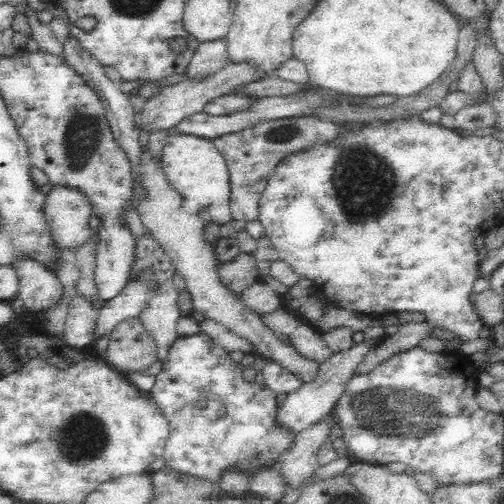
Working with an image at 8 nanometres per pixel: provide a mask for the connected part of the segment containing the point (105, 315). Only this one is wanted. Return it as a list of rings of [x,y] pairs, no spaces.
[[[138,280],[126,285],[116,298],[105,301],[104,306],[96,310],[97,317],[89,344],[94,345],[100,338],[108,336],[123,318],[137,316],[146,297],[147,284]]]

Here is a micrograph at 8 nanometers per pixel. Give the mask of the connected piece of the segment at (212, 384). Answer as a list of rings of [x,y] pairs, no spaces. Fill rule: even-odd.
[[[192,333],[191,335],[176,337],[172,341],[170,348],[162,360],[162,368],[160,368],[160,372],[155,376],[154,385],[147,394],[153,400],[153,403],[156,404],[157,410],[164,417],[164,421],[168,423],[168,438],[166,438],[164,448],[162,448],[162,454],[160,454],[160,457],[164,460],[164,467],[188,476],[193,476],[194,478],[208,480],[208,483],[214,485],[220,485],[223,482],[222,476],[224,474],[241,474],[250,479],[258,473],[276,469],[281,465],[283,459],[295,448],[297,436],[295,430],[291,426],[283,424],[278,418],[278,412],[280,412],[280,406],[278,405],[278,400],[276,400],[278,393],[268,387],[266,383],[258,384],[255,379],[246,379],[243,370],[244,368],[240,361],[236,362],[236,360],[230,359],[230,351],[222,348],[217,343],[213,343],[204,333]]]

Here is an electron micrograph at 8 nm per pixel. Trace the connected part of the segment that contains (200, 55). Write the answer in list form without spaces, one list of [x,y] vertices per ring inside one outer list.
[[[223,40],[199,44],[184,71],[186,81],[202,81],[217,74],[228,63]]]

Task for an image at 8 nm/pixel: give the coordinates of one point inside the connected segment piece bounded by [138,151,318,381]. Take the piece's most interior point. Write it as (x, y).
(179, 231)

